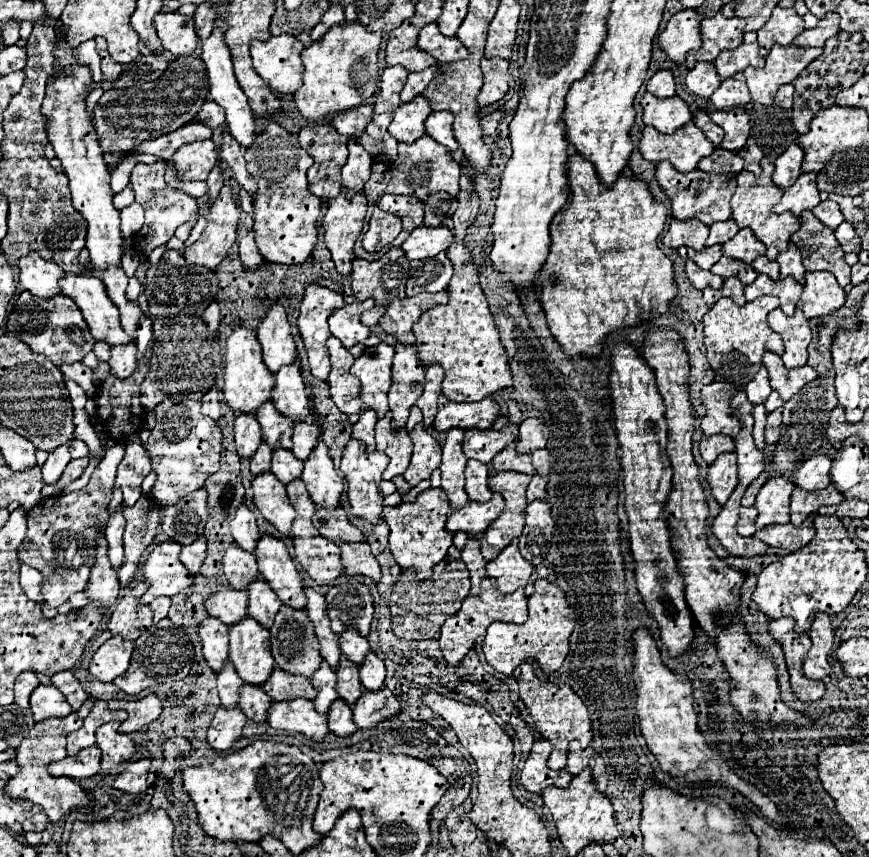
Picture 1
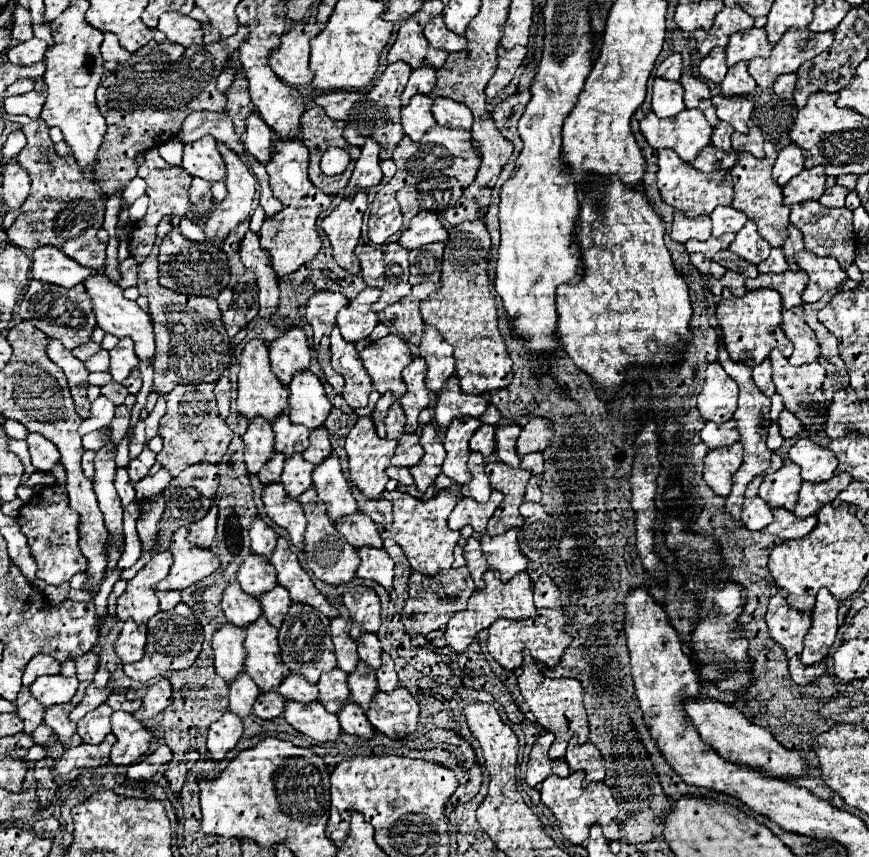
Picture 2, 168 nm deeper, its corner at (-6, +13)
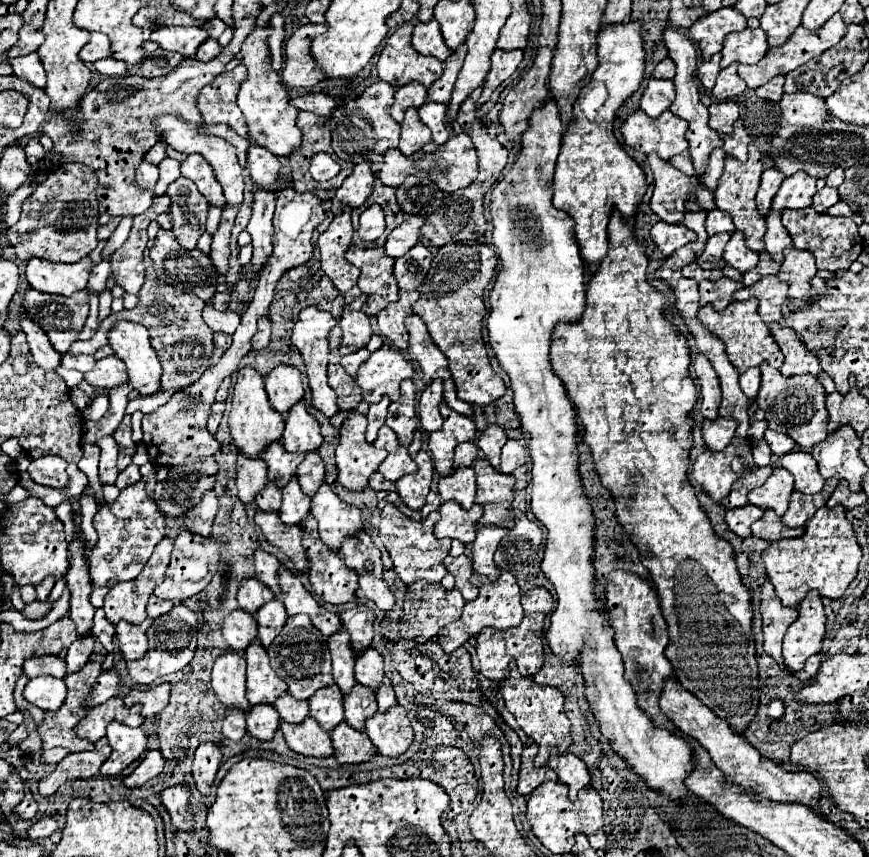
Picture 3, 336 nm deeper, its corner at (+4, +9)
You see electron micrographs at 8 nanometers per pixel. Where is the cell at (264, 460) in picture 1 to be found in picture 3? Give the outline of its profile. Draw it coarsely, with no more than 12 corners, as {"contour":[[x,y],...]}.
{"contour":[[268,483],[256,497],[262,511],[278,511],[282,491],[276,483]]}

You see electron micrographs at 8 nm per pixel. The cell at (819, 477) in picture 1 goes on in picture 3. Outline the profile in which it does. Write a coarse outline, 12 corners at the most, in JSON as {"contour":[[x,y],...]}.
{"contour":[[806,451],[782,457],[782,467],[794,475],[794,489],[820,493],[824,477]]}

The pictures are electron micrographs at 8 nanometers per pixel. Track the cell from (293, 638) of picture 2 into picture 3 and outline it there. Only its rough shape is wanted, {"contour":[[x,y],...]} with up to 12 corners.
{"contour":[[290,617],[268,649],[294,699],[334,683],[330,649],[308,617]]}

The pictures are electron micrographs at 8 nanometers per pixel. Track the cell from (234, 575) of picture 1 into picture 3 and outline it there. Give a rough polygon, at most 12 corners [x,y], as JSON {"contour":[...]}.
{"contour":[[258,579],[238,591],[240,609],[256,613],[274,593]]}

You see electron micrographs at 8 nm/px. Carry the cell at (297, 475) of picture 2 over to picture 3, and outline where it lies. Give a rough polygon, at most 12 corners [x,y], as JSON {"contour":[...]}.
{"contour":[[296,477],[282,489],[280,519],[300,525],[310,513],[310,497]]}

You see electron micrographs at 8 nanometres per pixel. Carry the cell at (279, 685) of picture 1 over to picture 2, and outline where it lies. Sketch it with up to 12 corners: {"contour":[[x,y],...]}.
{"contour":[[290,673],[278,687],[286,699],[318,699],[318,687]]}

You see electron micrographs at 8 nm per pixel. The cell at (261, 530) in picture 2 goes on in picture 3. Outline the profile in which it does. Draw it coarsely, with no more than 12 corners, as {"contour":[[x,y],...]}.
{"contour":[[256,549],[256,577],[280,595],[280,561]]}

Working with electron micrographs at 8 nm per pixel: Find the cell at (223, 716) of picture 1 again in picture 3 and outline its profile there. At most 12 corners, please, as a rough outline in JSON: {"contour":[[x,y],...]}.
{"contour":[[218,745],[196,749],[192,777],[204,797],[210,795],[222,753]]}

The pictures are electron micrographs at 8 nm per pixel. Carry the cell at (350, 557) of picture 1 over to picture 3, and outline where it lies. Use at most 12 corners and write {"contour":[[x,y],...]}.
{"contour":[[372,569],[360,575],[360,599],[374,601],[390,611],[396,599],[386,581],[374,577]]}

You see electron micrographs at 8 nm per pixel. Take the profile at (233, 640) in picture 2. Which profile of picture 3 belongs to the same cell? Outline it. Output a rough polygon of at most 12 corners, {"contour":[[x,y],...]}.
{"contour":[[220,655],[212,689],[226,709],[250,711],[246,659]]}

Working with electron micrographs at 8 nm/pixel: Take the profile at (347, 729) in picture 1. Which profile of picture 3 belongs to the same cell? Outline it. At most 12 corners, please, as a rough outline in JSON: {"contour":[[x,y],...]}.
{"contour":[[346,721],[332,731],[338,763],[358,765],[376,755],[364,731]]}

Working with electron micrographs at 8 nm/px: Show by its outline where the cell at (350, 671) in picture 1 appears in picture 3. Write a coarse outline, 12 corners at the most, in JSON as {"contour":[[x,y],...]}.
{"contour":[[356,685],[344,697],[346,723],[364,731],[378,711],[376,693]]}

